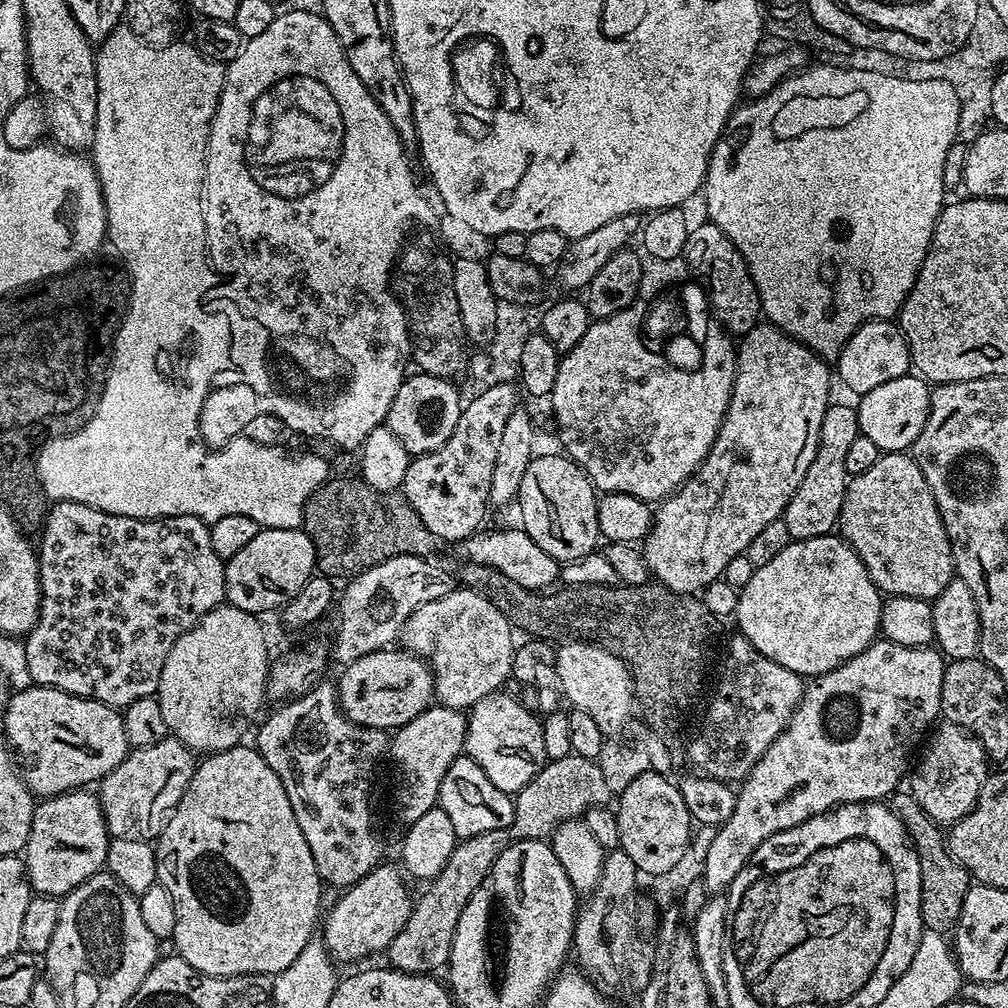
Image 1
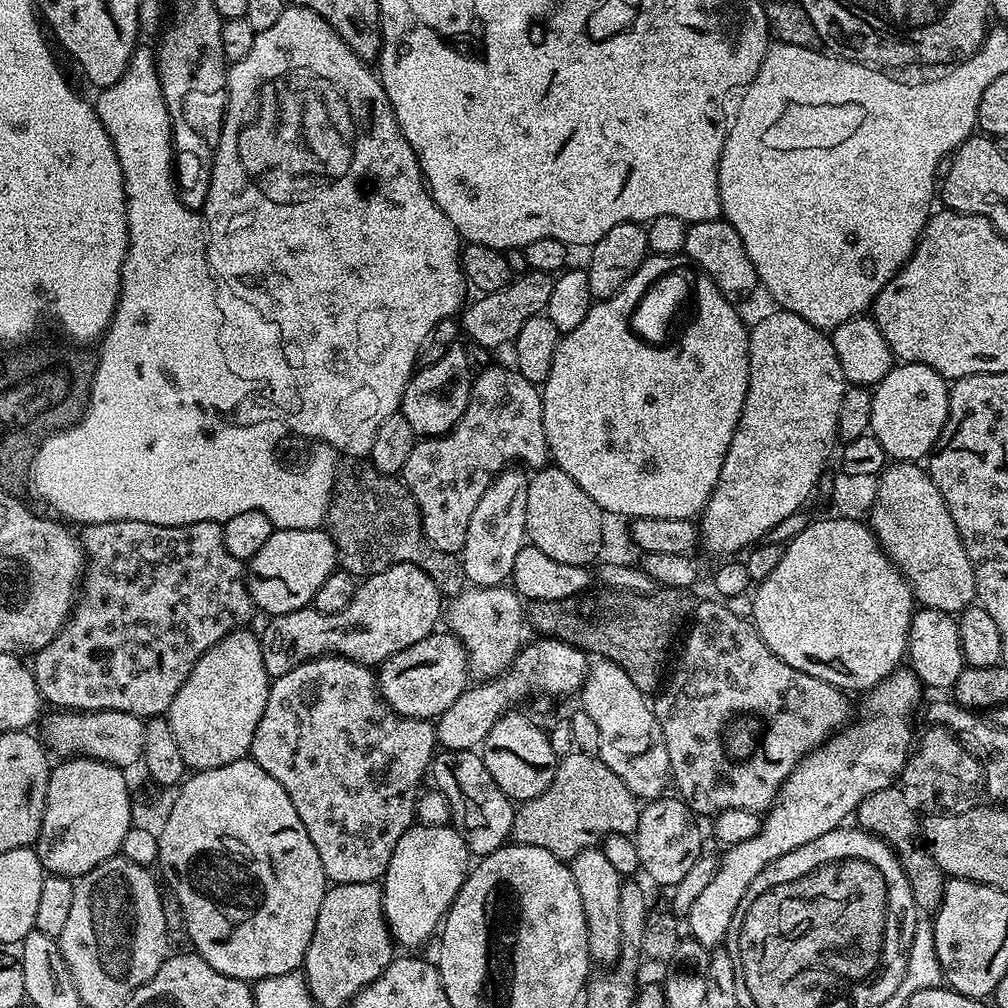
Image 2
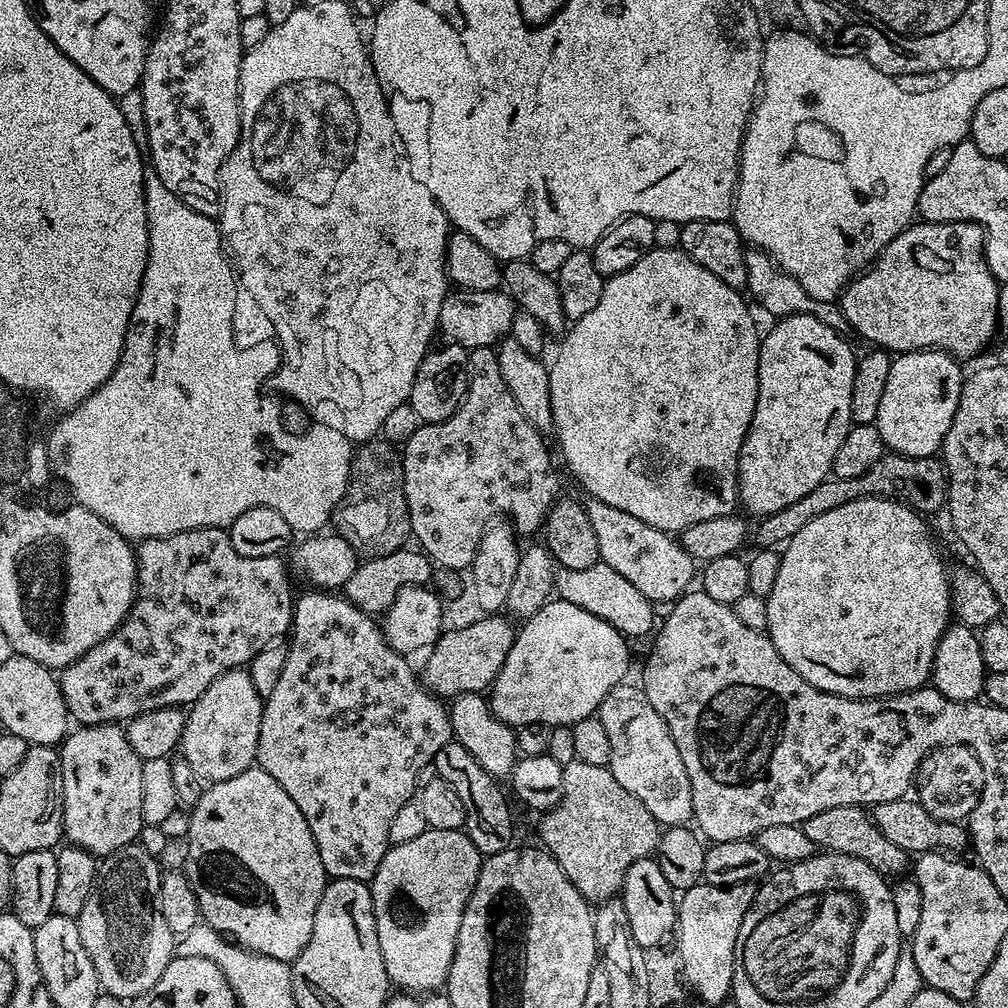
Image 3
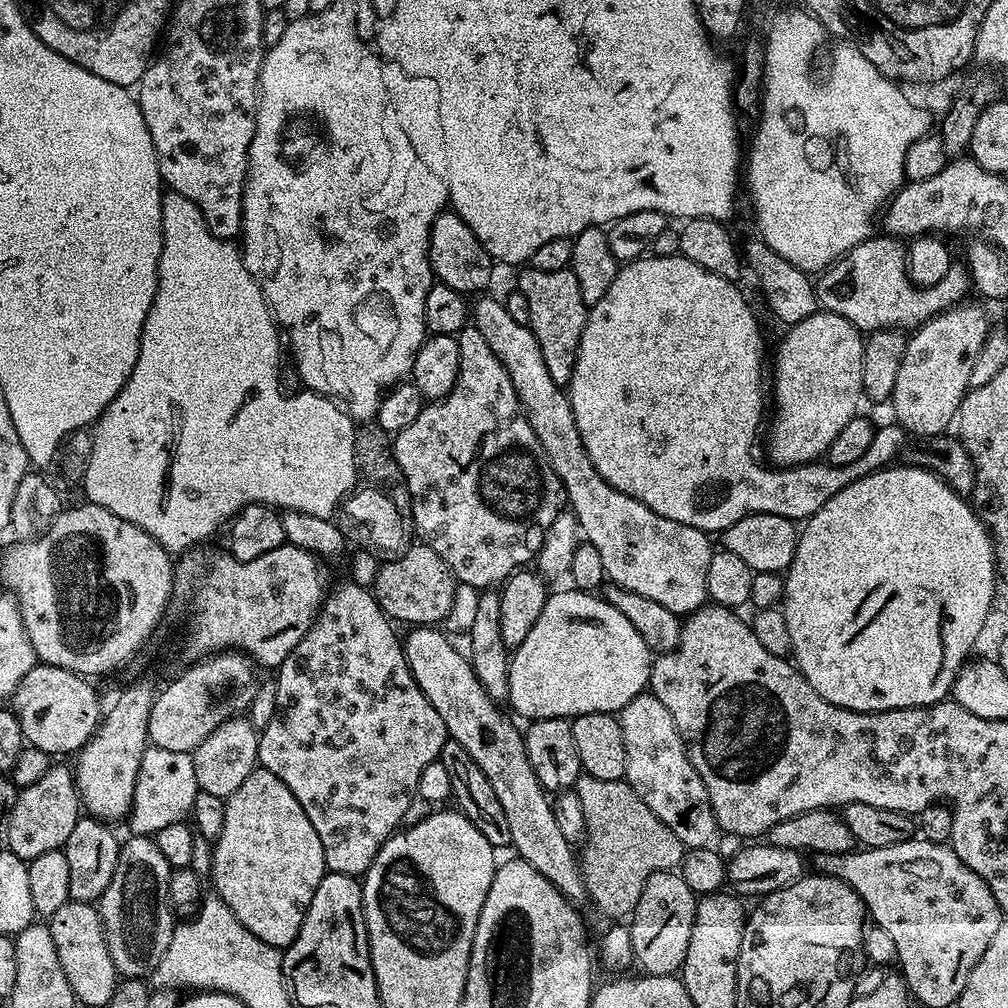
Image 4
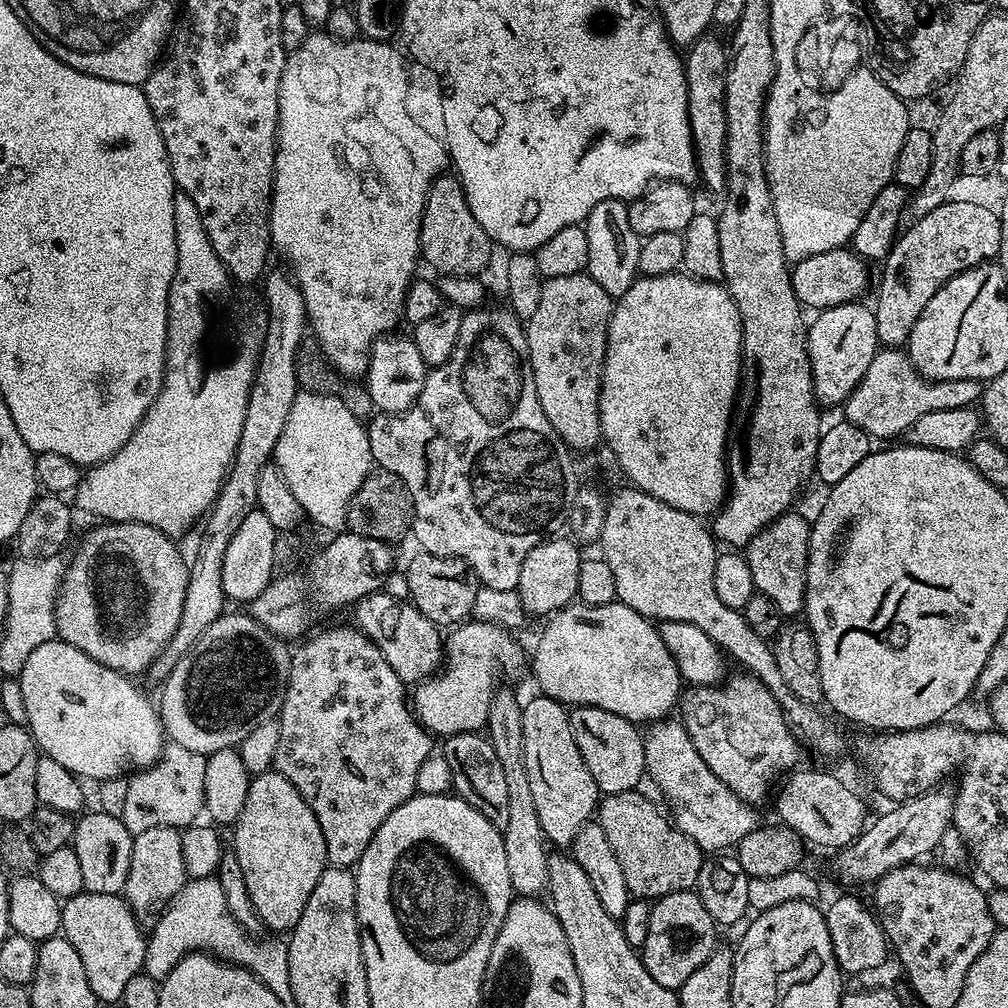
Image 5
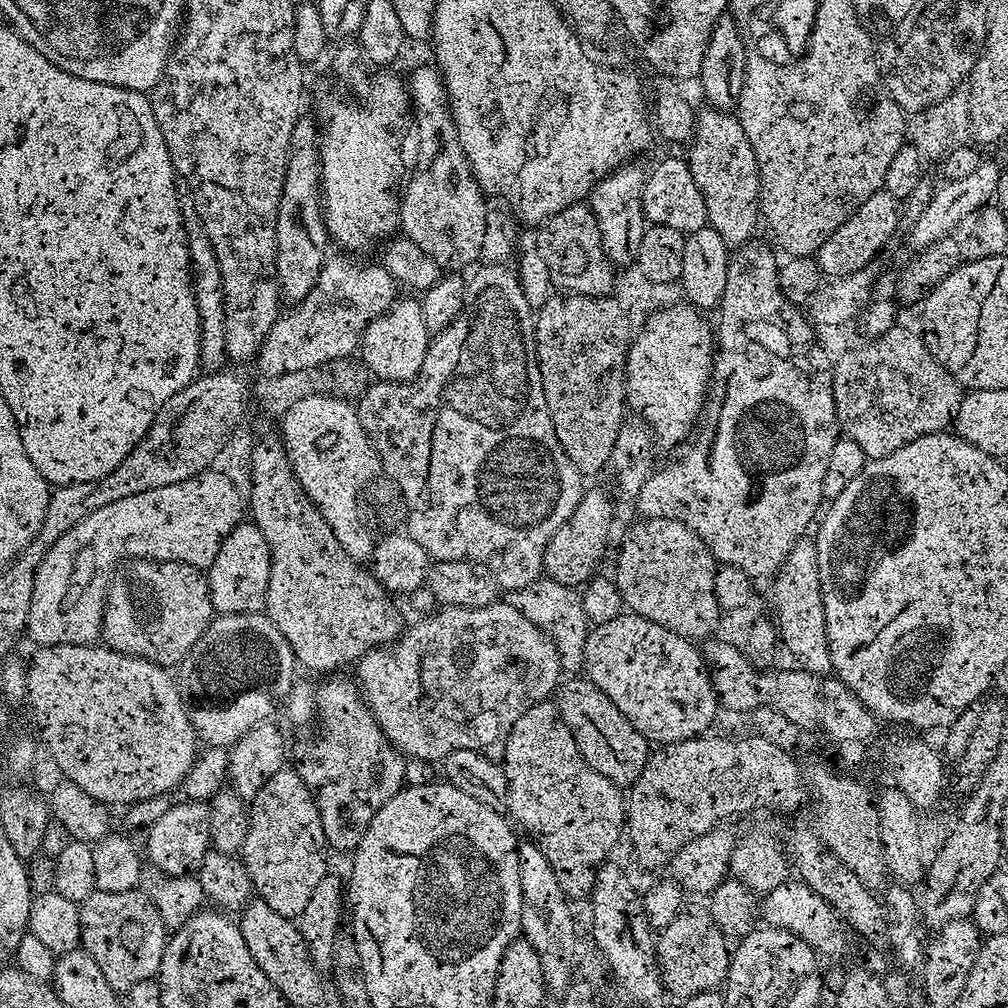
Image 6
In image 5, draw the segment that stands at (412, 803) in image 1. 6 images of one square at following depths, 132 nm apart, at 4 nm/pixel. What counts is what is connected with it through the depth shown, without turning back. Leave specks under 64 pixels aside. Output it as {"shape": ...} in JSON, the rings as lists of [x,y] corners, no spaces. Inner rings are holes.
{"shape":[[[573,602],[567,608],[561,608],[545,624],[548,625],[536,644],[536,653],[530,656],[530,668],[532,664],[536,684],[540,687],[537,689],[543,695],[565,706],[598,706],[637,726],[673,715],[682,695],[680,667],[674,662],[670,650],[666,650],[666,642],[662,642],[659,627],[653,621],[619,602],[606,605]]]}

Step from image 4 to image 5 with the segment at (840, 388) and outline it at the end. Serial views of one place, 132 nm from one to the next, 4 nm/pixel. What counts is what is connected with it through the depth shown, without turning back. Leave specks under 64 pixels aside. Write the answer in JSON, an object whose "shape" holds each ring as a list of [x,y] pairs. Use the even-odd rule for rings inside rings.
{"shape":[[[853,302],[837,308],[823,309],[817,316],[820,317],[808,324],[808,357],[816,399],[824,406],[840,406],[858,386],[858,382],[862,382],[866,366],[870,366],[881,347],[876,314],[864,302]]]}

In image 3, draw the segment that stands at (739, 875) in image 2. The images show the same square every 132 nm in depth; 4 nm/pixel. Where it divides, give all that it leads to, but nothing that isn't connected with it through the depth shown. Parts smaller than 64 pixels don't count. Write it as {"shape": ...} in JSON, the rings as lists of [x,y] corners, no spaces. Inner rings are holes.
{"shape":[[[701,882],[683,889],[679,897],[674,947],[682,954],[683,983],[687,987],[689,984],[704,1004],[720,1004],[731,997],[738,930],[756,897],[756,889],[757,885],[752,882],[724,887]]]}

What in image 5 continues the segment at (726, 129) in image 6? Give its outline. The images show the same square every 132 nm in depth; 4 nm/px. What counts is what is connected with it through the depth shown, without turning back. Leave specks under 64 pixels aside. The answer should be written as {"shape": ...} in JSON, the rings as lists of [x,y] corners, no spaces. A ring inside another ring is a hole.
{"shape":[[[705,34],[699,36],[693,44],[687,49],[686,55],[683,57],[684,62],[684,77],[686,78],[686,94],[688,95],[688,121],[690,122],[690,130],[692,131],[692,141],[696,150],[696,166],[698,169],[699,179],[704,179],[704,184],[712,192],[717,194],[723,193],[728,185],[728,166],[726,164],[726,74],[728,73],[728,57],[730,55],[729,49],[713,34]]]}

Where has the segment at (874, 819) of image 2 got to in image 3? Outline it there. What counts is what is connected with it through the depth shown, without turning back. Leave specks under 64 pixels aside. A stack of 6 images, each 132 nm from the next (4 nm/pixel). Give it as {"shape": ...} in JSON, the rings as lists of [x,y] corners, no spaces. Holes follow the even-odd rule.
{"shape":[[[859,804],[834,806],[830,810],[822,810],[822,814],[814,814],[814,818],[805,820],[802,827],[806,838],[810,838],[817,849],[846,854],[850,858],[862,858],[862,862],[874,866],[874,870],[878,870],[885,878],[900,876],[907,868],[909,871],[909,853],[886,839],[886,834],[878,830],[867,807]]]}

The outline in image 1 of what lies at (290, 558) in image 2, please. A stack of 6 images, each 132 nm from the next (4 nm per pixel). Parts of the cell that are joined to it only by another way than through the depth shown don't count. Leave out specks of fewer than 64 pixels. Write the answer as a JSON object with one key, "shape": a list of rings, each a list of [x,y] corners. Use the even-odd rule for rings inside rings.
{"shape":[[[261,529],[245,549],[238,550],[237,554],[225,561],[225,601],[255,616],[268,610],[277,611],[302,590],[316,569],[313,540],[304,529]]]}

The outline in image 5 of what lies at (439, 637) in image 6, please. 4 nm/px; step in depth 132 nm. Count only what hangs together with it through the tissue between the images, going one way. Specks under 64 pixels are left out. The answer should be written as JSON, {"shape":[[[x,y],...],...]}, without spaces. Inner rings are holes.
{"shape":[[[472,618],[455,625],[449,632],[452,633],[449,636],[447,633],[444,640],[444,659],[440,671],[426,680],[419,681],[414,688],[416,693],[413,691],[410,696],[412,711],[415,712],[420,725],[436,738],[447,738],[463,732],[480,732],[487,725],[490,702],[498,691],[496,675],[499,674],[500,668],[504,672],[516,672],[526,664],[526,652],[524,656],[523,650],[516,645],[516,640],[512,637],[515,635],[505,627]]]}

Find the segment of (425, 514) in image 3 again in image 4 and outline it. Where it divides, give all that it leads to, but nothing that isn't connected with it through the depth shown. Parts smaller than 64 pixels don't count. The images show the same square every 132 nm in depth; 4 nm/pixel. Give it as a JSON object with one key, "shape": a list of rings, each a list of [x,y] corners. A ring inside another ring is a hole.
{"shape":[[[465,326],[456,336],[456,341],[458,342],[458,382],[454,382],[454,390],[450,390],[450,394],[446,394],[446,398],[425,403],[418,418],[414,418],[414,423],[406,426],[406,430],[395,433],[392,453],[396,455],[396,461],[402,470],[408,493],[412,499],[412,522],[415,535],[423,543],[429,544],[434,550],[434,554],[438,554],[438,558],[442,558],[442,562],[446,562],[446,566],[452,571],[459,583],[479,590],[490,590],[495,586],[503,585],[513,572],[523,569],[535,561],[536,553],[540,551],[542,542],[546,538],[546,530],[550,530],[550,526],[565,507],[566,497],[558,474],[554,474],[534,430],[530,430],[530,422],[524,417],[514,382],[510,380],[506,366],[502,366],[502,362],[498,362],[498,358],[494,354],[494,350],[490,350],[490,342],[486,342],[486,338],[482,338],[480,331],[471,326]]]}

